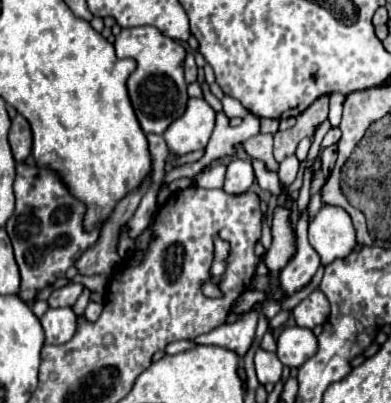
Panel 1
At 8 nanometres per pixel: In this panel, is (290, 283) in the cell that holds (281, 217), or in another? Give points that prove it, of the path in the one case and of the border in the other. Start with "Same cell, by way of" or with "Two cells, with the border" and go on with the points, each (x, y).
Two cells, with the border (277, 278), (279, 277), (280, 271), (290, 262), (290, 259), (292, 259), (292, 257), (295, 255), (295, 232)

